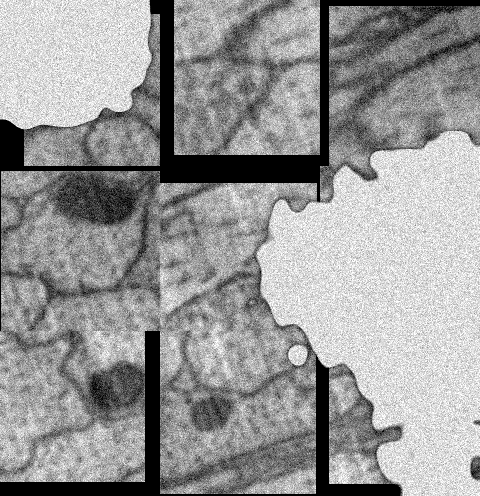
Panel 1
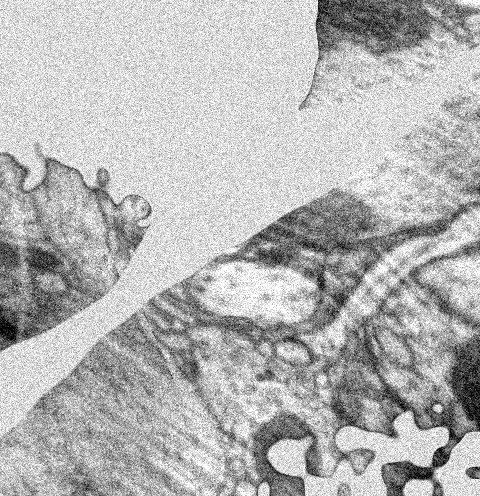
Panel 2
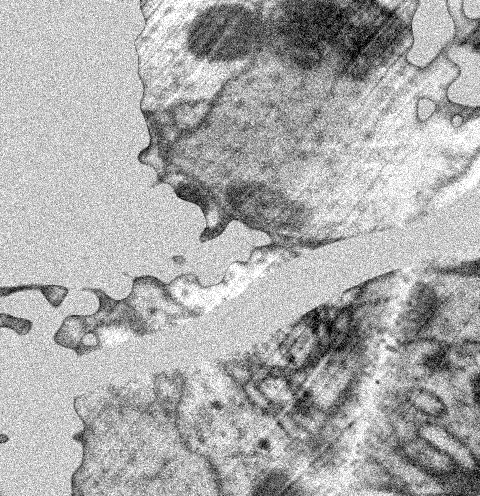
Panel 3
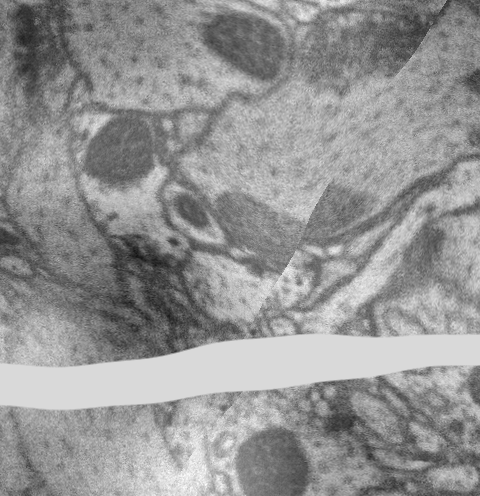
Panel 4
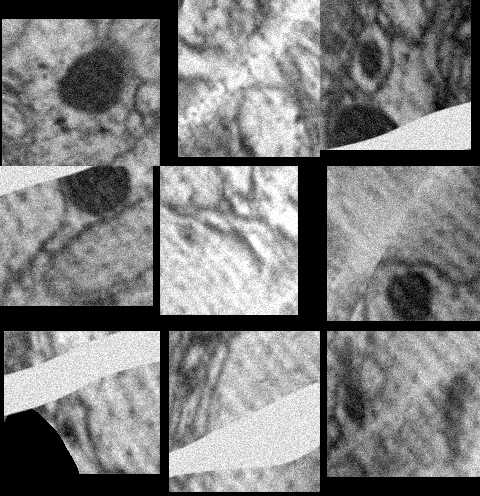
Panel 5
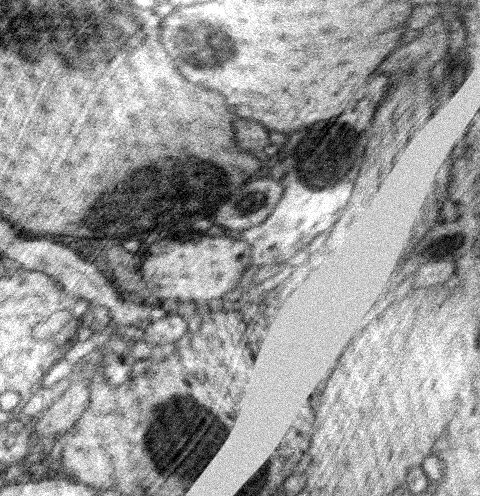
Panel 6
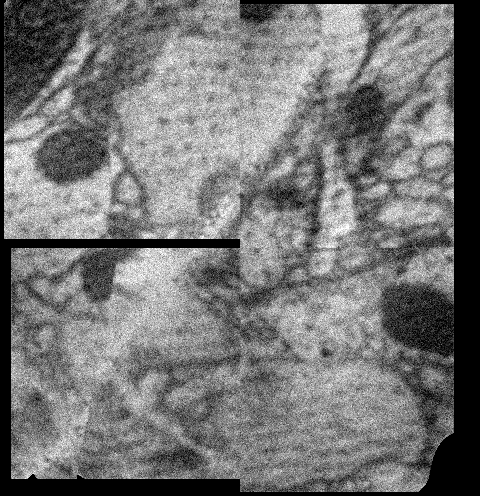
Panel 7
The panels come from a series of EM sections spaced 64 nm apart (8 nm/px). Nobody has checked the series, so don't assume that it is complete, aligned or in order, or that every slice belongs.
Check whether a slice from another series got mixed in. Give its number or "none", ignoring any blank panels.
1

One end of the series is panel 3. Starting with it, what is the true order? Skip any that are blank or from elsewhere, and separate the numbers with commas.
3, 7, 4, 2, 6, 5

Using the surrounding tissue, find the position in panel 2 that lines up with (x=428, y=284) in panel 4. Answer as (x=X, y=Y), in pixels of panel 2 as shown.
(x=411, y=310)

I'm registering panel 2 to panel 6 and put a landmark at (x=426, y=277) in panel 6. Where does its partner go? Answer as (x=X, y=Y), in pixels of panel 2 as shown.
(x=64, y=282)

